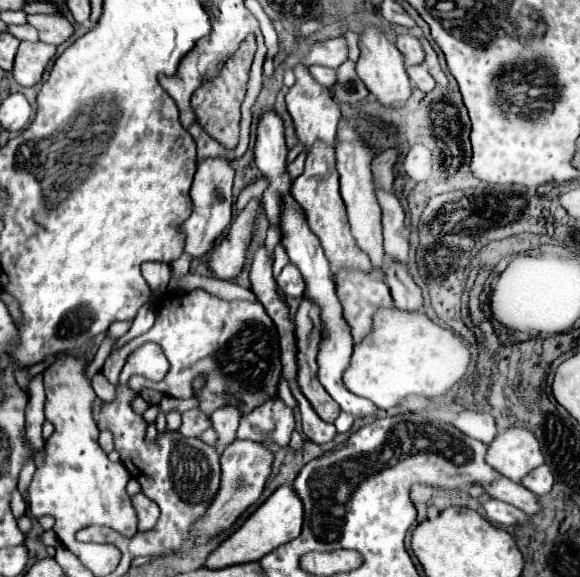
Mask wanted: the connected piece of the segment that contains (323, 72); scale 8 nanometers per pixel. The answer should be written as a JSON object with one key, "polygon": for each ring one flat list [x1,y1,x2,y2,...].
{"polygon":[[312,65,312,67,310,67,310,73,312,73,312,77,314,77,318,83,322,83,322,85,326,85,326,87,332,87,332,83,336,83,336,69]]}

